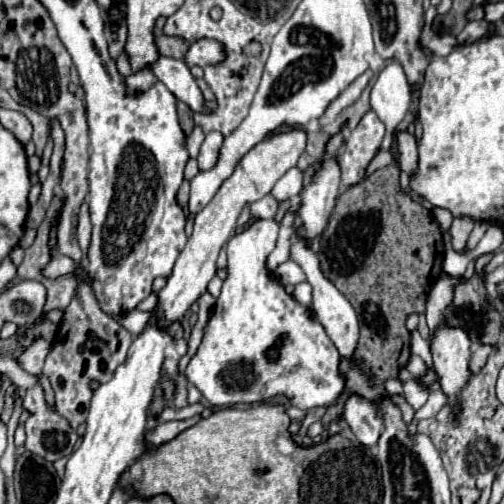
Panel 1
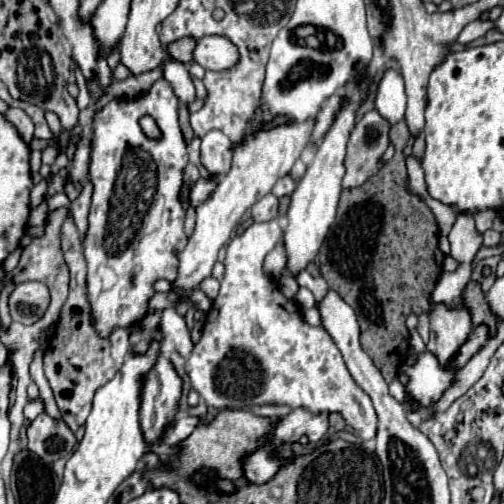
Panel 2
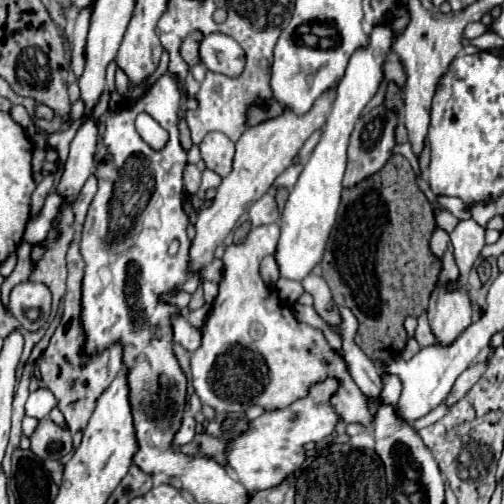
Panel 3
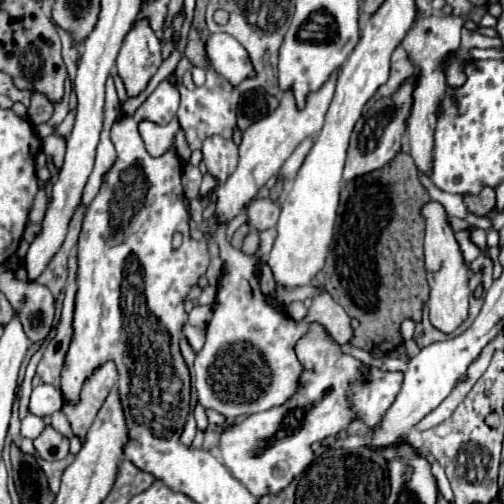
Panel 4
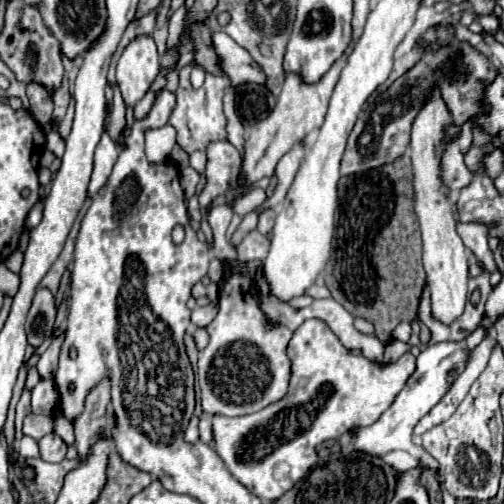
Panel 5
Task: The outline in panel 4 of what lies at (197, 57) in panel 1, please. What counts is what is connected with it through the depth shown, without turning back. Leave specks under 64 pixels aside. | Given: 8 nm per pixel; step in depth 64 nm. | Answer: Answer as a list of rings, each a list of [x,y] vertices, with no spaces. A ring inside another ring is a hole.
[[[210,34],[206,42],[206,56],[210,68],[232,84],[238,84],[240,80],[252,76],[248,52],[236,38],[228,34]]]

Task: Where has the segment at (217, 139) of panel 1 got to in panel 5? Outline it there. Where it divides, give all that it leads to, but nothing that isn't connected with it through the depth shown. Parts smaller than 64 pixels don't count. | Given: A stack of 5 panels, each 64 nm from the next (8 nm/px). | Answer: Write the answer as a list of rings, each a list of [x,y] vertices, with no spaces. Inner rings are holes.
[[[218,140],[208,144],[206,148],[208,154],[208,164],[206,164],[206,186],[200,192],[200,204],[210,204],[212,198],[224,194],[232,180],[238,176],[240,170],[240,152],[228,142],[228,140]]]

